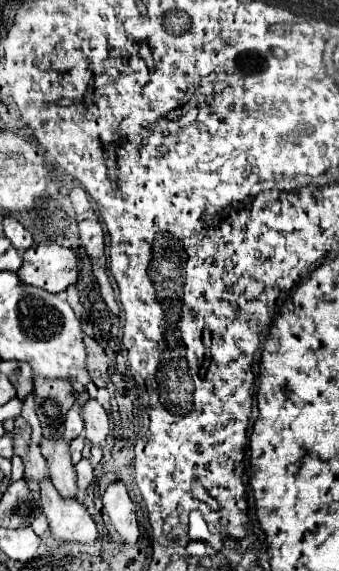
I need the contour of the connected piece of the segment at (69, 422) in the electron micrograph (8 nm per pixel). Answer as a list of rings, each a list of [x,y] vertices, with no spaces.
[[[71,407],[69,413],[67,413],[67,419],[65,419],[65,439],[67,441],[73,441],[75,437],[79,437],[83,433],[83,417],[81,417],[81,411],[79,407]]]

